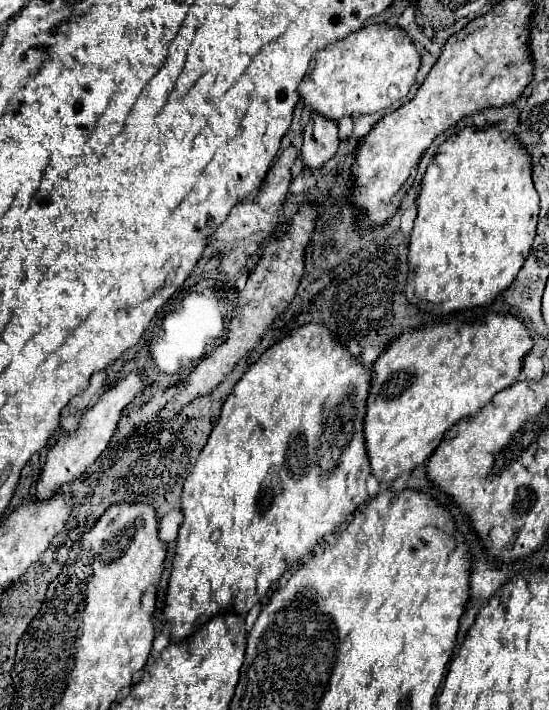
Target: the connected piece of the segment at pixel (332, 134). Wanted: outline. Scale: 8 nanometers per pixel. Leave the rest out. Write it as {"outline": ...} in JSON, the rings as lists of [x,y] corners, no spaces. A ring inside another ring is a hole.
{"outline":[[[313,115],[303,131],[301,157],[305,169],[317,171],[319,167],[323,167],[335,155],[337,147],[337,123],[327,123],[327,119],[319,119],[319,115]]]}

